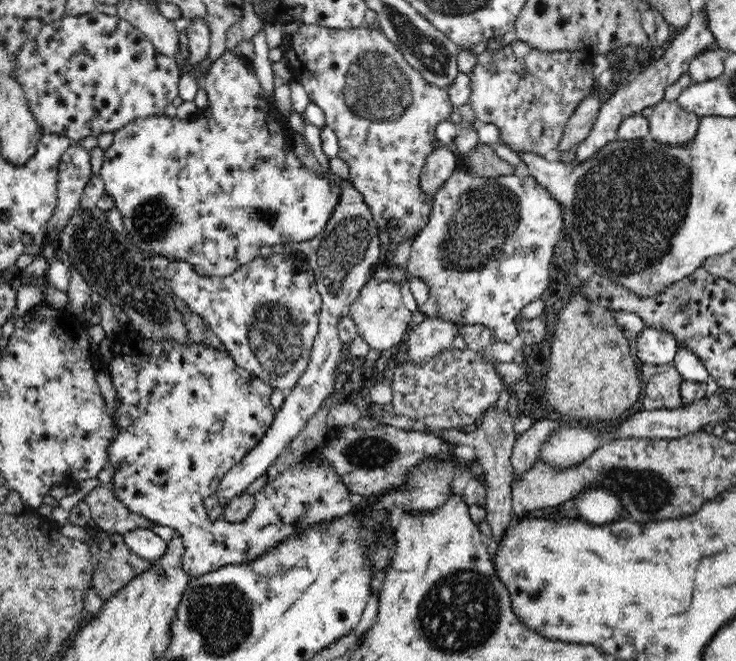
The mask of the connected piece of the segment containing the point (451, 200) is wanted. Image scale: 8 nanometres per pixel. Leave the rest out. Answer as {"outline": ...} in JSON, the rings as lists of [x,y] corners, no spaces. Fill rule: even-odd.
{"outline":[[[466,170],[454,171],[436,192],[429,222],[412,241],[407,260],[408,273],[424,280],[429,288],[428,299],[418,310],[426,317],[453,322],[458,328],[479,325],[494,335],[494,341],[511,341],[518,335],[516,316],[548,288],[554,248],[564,236],[562,226],[562,206],[532,175],[519,172],[486,178]]]}

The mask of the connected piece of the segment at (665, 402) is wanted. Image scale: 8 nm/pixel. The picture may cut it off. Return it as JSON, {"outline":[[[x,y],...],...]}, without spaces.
{"outline":[[[642,363],[640,374],[644,380],[643,410],[675,409],[681,407],[681,386],[684,377],[674,363],[662,366]]]}

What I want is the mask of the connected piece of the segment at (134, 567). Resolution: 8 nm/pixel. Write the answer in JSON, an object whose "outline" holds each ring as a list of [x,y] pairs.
{"outline":[[[108,534],[98,544],[100,554],[93,574],[93,589],[104,602],[124,587],[127,582],[153,568],[153,561],[143,559],[125,544],[121,534]]]}

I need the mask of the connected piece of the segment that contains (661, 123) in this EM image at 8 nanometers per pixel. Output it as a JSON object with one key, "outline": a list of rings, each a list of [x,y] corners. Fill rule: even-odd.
{"outline":[[[686,72],[664,94],[664,100],[653,106],[653,113],[648,117],[649,136],[655,141],[670,146],[689,143],[698,130],[700,116],[686,112],[678,104],[679,94],[692,84]]]}

